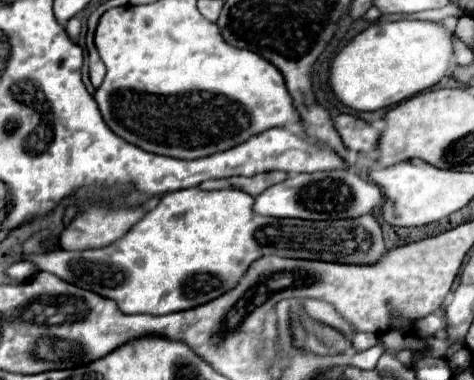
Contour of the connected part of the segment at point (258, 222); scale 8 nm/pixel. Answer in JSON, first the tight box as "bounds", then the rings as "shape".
{"bounds":[22,188,384,316],"shape":[[[186,188],[178,192],[168,192],[162,196],[160,204],[150,210],[124,238],[116,240],[110,246],[96,250],[56,250],[44,254],[22,254],[22,260],[32,262],[38,270],[50,272],[70,284],[76,284],[84,290],[98,292],[104,298],[112,298],[118,302],[122,312],[146,312],[156,316],[166,315],[181,310],[190,310],[200,304],[206,304],[220,294],[232,290],[240,278],[244,278],[248,266],[266,254],[286,256],[286,258],[304,258],[304,260],[324,260],[338,264],[376,264],[384,256],[384,234],[374,216],[348,218],[348,220],[326,220],[326,222],[310,222],[310,220],[288,220],[288,218],[266,218],[254,214],[252,210],[254,198],[244,194],[242,190],[216,190],[206,192],[200,188]]]}

